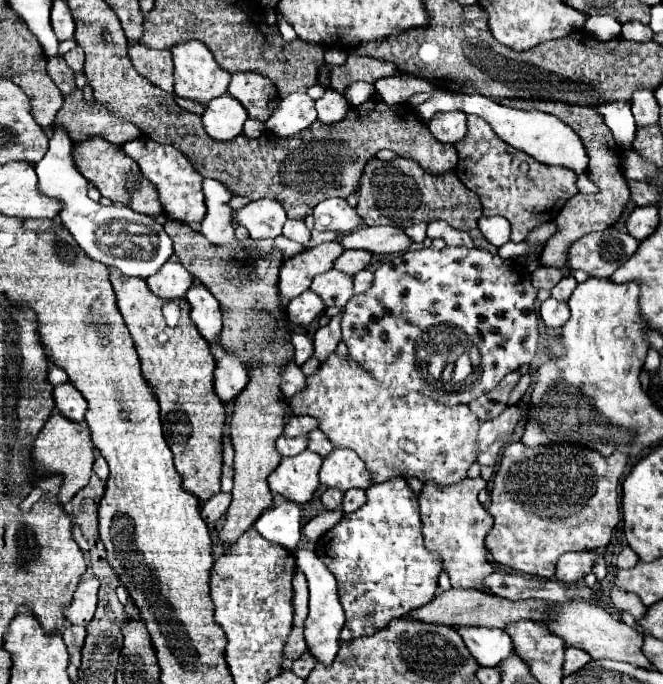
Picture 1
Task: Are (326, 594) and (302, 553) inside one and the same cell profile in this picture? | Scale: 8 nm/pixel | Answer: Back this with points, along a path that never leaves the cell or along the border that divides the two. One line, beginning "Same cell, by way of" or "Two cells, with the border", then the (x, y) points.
Same cell, by way of (312, 574)

